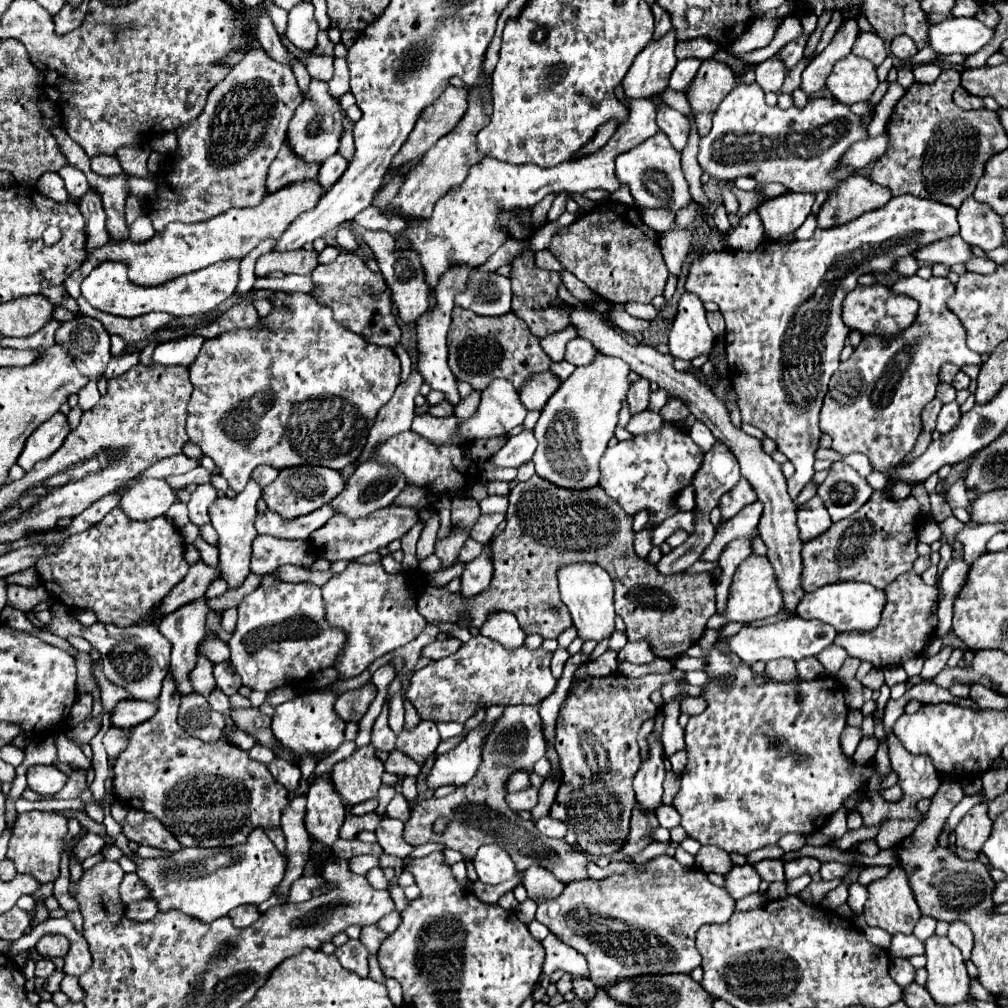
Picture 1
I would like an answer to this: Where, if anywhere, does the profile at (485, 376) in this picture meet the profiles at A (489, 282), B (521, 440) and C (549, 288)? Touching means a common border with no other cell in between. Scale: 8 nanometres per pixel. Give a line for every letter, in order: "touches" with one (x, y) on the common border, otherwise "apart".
A: touches (479, 314)
B: apart
C: touches (525, 323)

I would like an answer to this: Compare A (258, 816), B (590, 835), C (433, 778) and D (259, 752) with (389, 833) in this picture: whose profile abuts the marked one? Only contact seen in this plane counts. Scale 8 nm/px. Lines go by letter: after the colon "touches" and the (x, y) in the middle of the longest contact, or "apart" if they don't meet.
A: apart
B: apart
C: apart
D: apart

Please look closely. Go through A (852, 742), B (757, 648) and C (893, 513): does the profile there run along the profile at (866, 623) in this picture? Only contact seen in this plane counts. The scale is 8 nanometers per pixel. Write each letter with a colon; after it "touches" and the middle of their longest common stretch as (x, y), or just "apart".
A: apart
B: touches (818, 622)
C: touches (847, 581)

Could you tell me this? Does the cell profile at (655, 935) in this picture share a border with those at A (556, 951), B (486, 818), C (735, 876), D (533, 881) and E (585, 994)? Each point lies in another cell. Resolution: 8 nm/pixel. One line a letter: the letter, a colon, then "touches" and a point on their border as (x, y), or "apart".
A: touches (573, 949)
B: touches (581, 878)
C: touches (729, 894)
D: touches (554, 898)
E: touches (592, 982)

